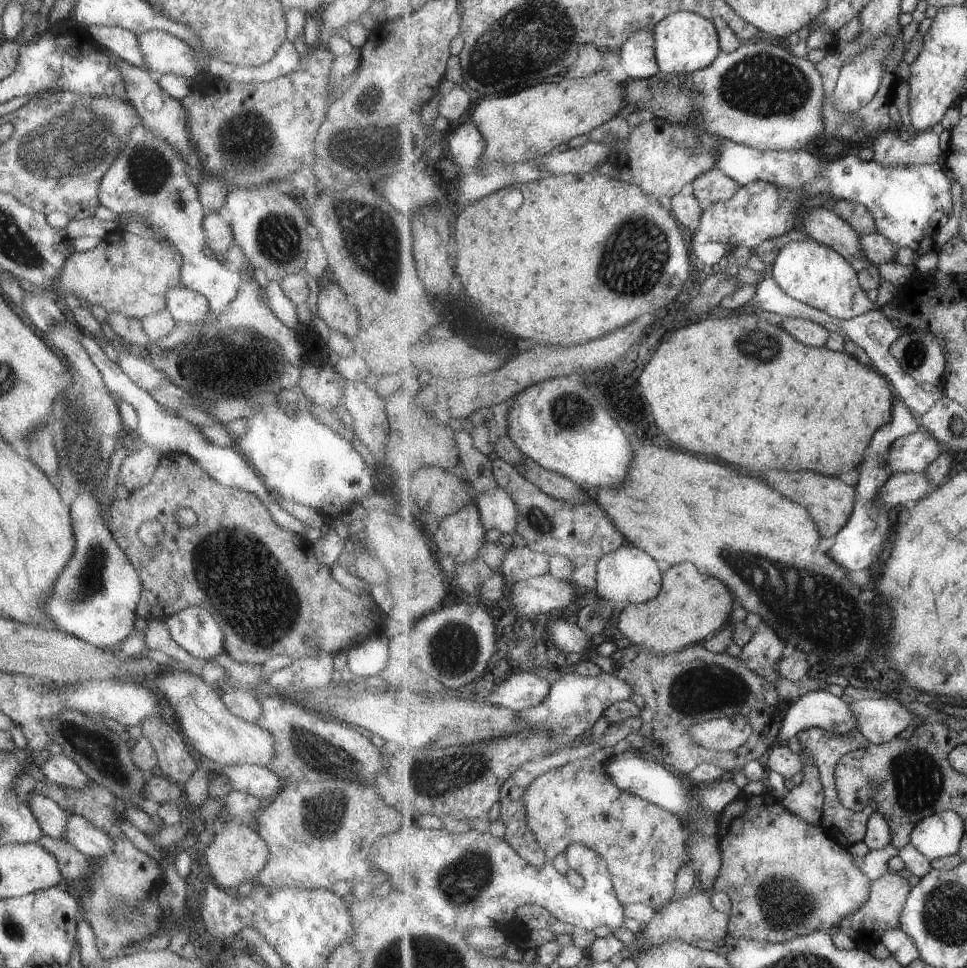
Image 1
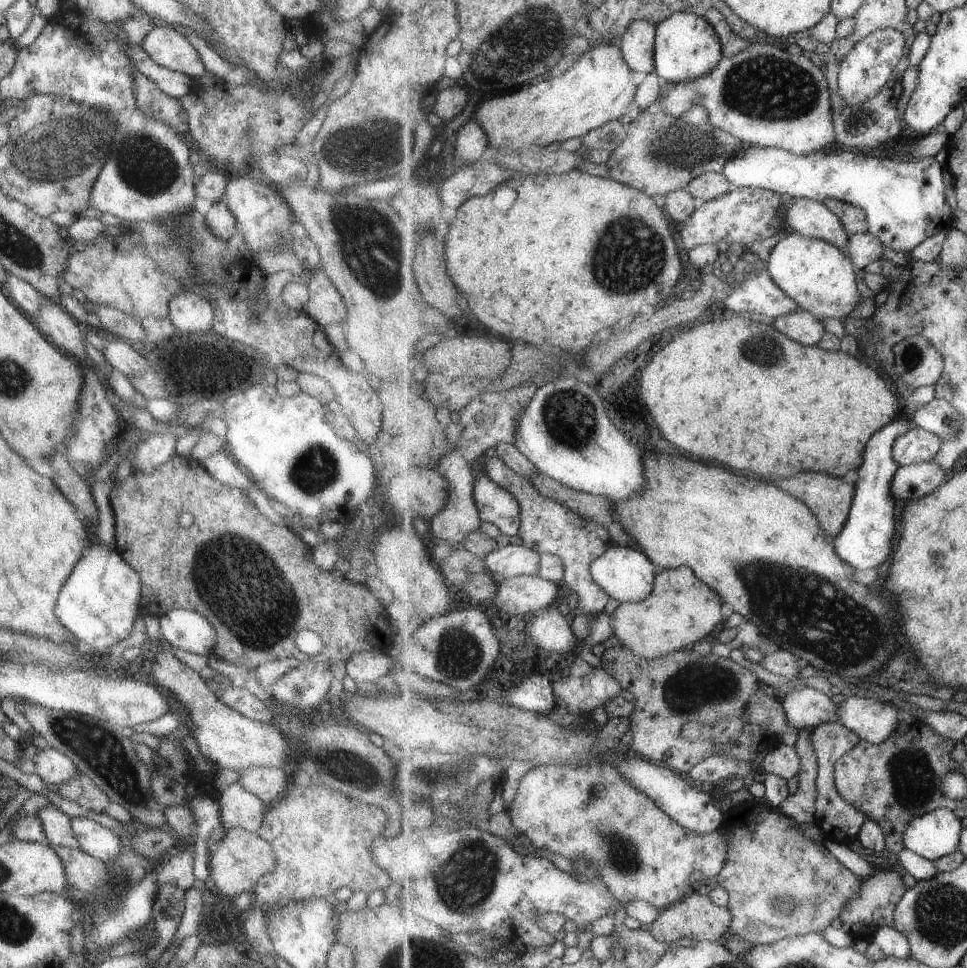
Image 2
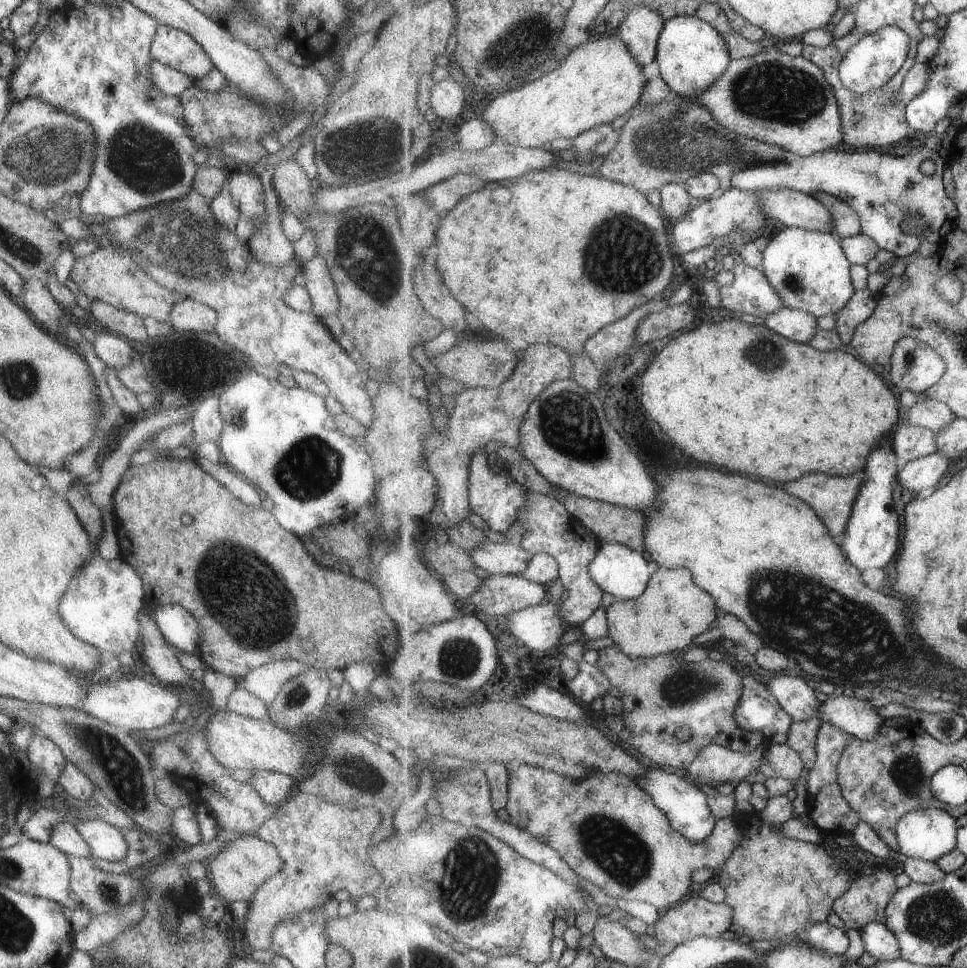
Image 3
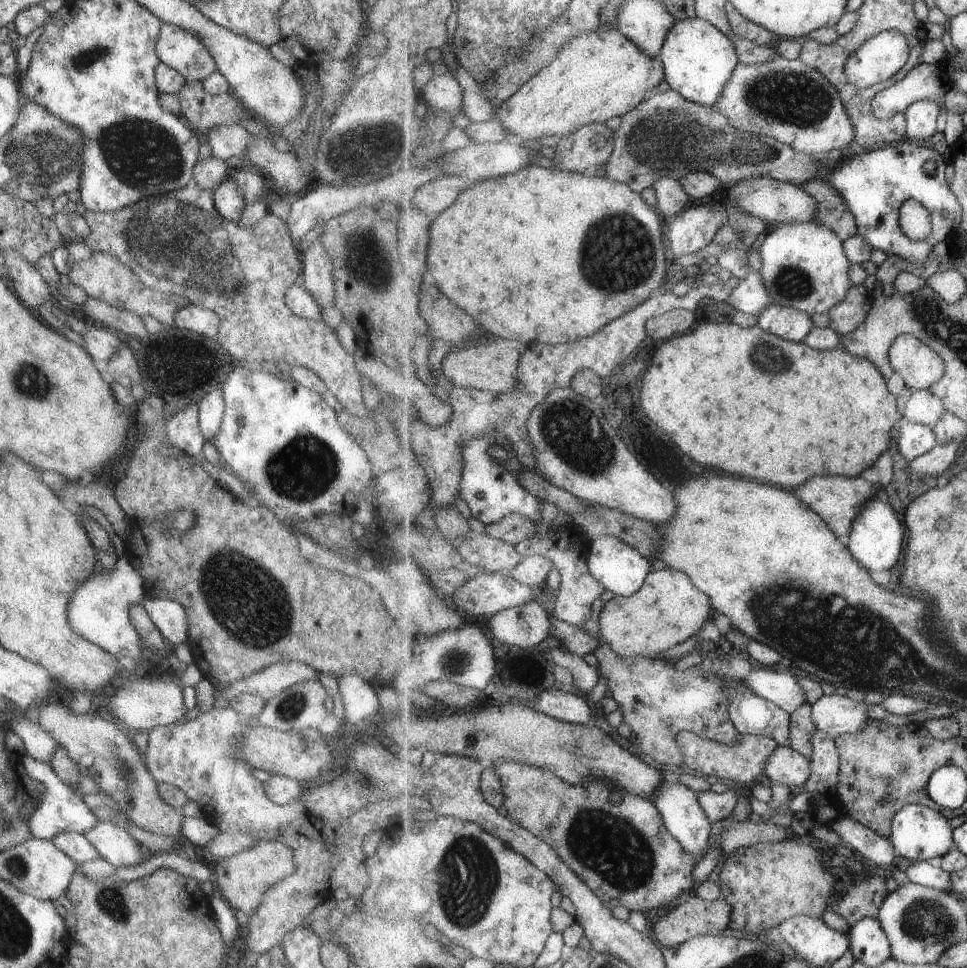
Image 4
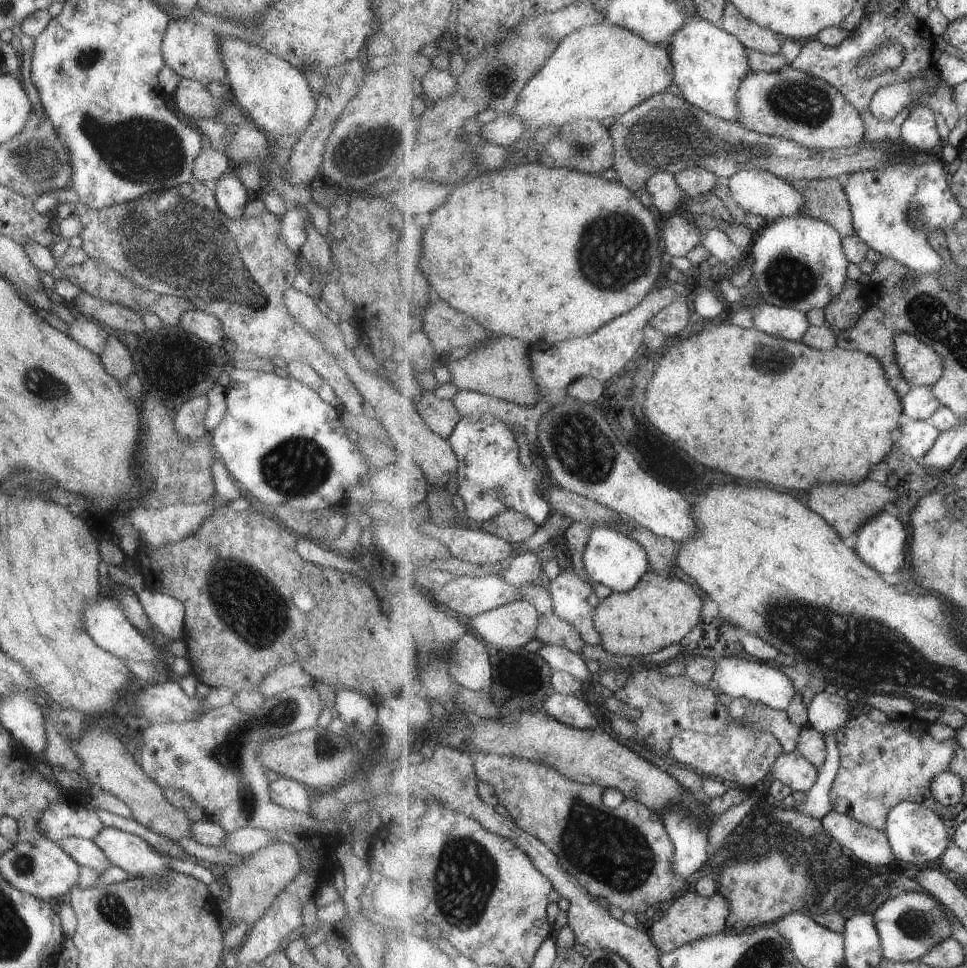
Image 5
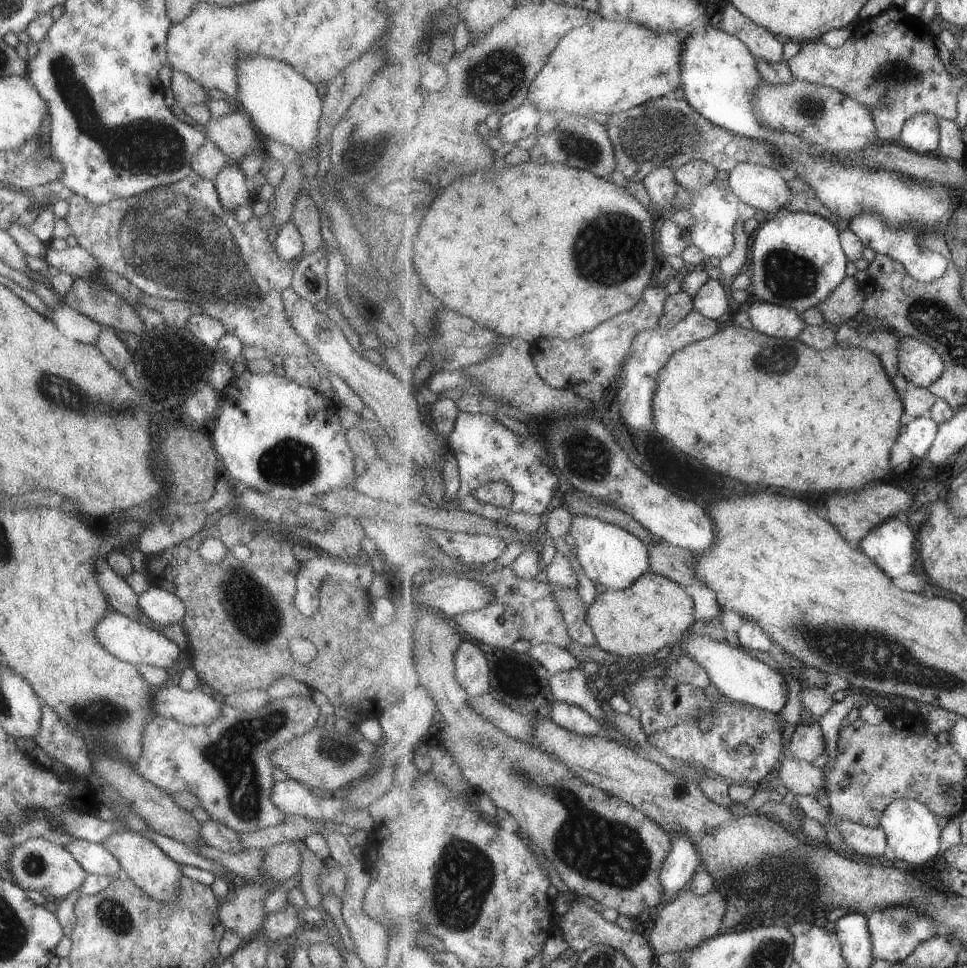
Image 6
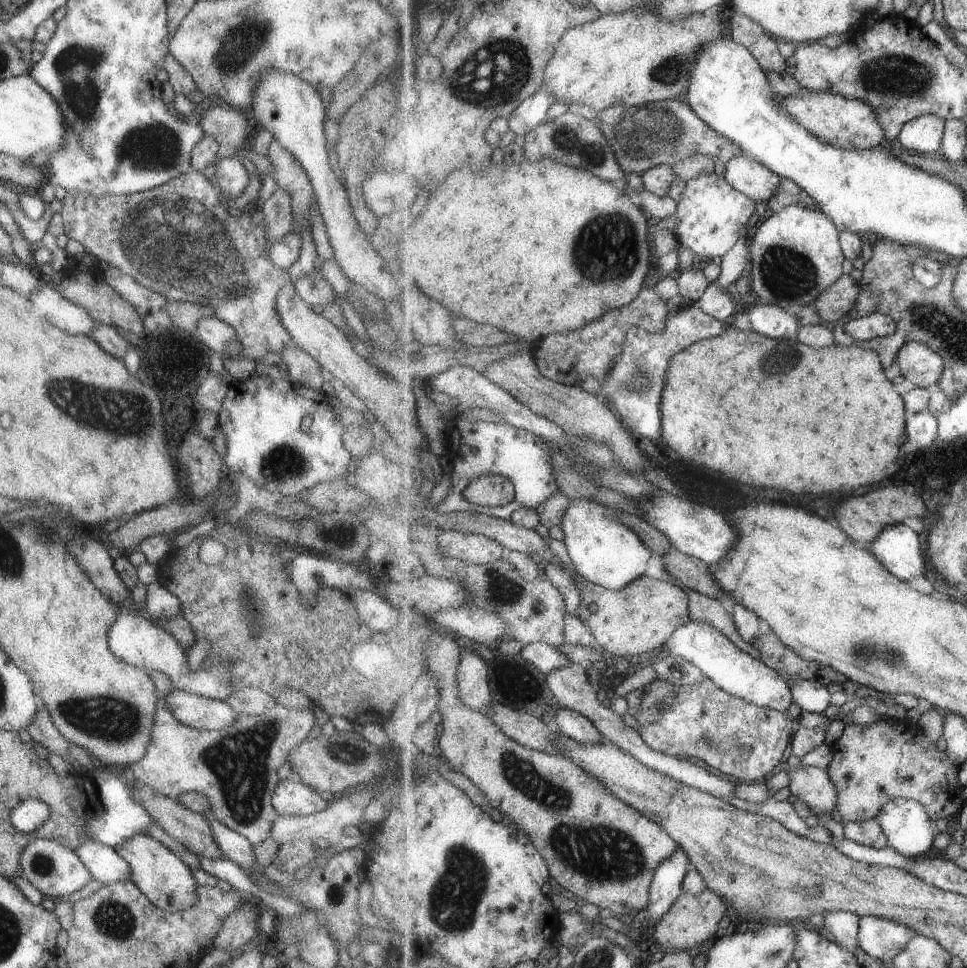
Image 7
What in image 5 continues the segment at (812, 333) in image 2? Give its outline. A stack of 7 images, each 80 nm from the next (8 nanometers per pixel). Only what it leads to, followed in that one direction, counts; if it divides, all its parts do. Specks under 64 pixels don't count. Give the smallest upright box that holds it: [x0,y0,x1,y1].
[753,301,812,342]

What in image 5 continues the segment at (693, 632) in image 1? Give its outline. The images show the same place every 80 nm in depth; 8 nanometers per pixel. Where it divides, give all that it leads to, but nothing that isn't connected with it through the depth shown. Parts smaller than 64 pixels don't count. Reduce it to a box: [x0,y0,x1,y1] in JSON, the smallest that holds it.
[594,568,706,658]

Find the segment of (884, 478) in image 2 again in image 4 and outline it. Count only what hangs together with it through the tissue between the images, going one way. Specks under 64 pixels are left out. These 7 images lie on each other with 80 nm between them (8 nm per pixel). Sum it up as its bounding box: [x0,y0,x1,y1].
[848,487,905,570]

